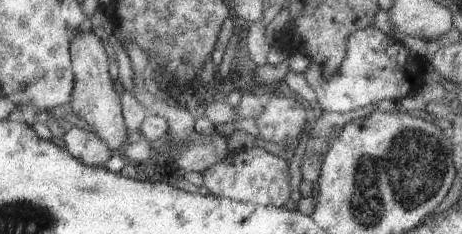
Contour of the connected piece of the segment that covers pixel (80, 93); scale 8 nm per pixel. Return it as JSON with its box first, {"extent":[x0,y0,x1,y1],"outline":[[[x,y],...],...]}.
{"extent":[71,30,132,154],"outline":[[[76,30],[71,52],[75,73],[75,90],[71,103],[73,113],[86,121],[90,126],[89,130],[94,132],[110,148],[110,151],[116,154],[132,136],[125,124],[121,94],[116,92],[114,82],[108,72],[106,48],[102,46],[102,41],[98,39],[98,36],[94,36],[90,30],[82,33]]]}

